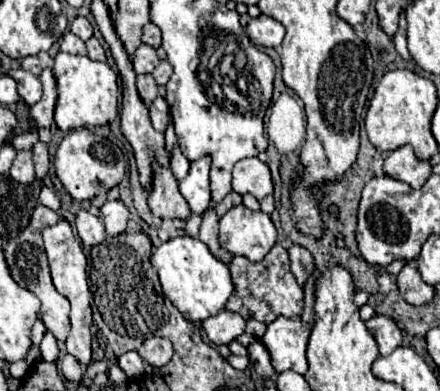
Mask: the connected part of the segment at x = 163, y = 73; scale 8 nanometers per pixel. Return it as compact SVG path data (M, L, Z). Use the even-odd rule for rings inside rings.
M161 59L161 63L159 63L159 65L155 67L155 71L153 71L153 77L155 77L155 81L157 81L159 85L165 85L165 83L169 81L171 73L173 73L171 63L169 63L167 59Z

